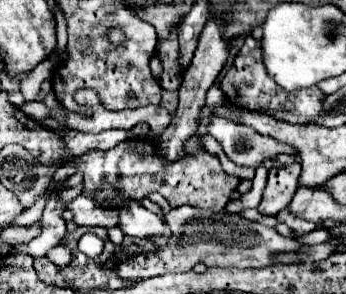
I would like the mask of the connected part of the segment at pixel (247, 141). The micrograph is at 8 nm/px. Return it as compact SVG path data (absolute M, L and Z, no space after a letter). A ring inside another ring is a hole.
M213 117L207 129L221 143L225 155L243 167L257 169L263 159L273 159L279 153L295 153L293 147L283 145L271 137L263 137L251 127L239 125L231 119Z

